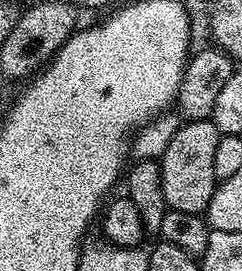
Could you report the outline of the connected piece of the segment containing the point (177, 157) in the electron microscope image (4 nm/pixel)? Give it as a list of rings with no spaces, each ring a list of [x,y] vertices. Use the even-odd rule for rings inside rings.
[[[211,119],[189,120],[181,123],[176,132],[170,138],[166,150],[159,153],[158,163],[162,174],[162,194],[166,198],[171,210],[182,210],[182,214],[204,214],[210,206],[210,198],[217,186],[217,178],[214,174],[214,150],[220,141],[218,126],[214,126]]]

